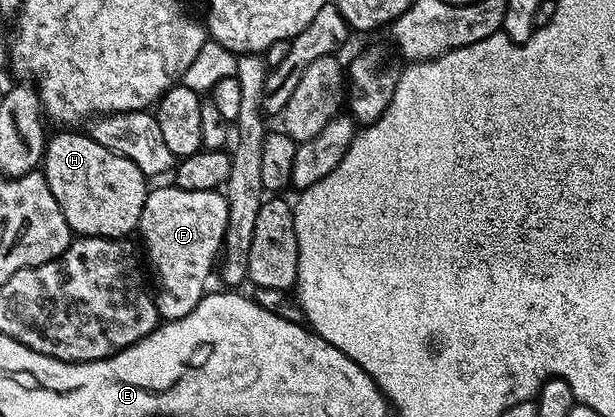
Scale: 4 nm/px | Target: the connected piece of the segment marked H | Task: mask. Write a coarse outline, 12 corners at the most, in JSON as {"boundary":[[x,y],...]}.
{"boundary":[[81,130],[43,175],[70,233],[125,238],[147,177]]}

